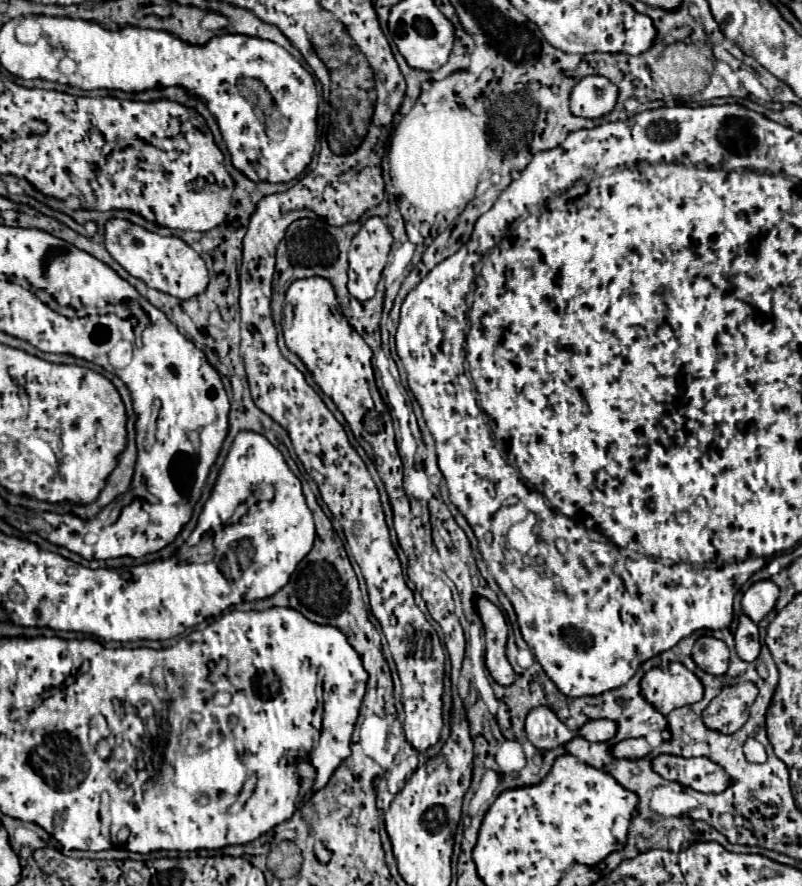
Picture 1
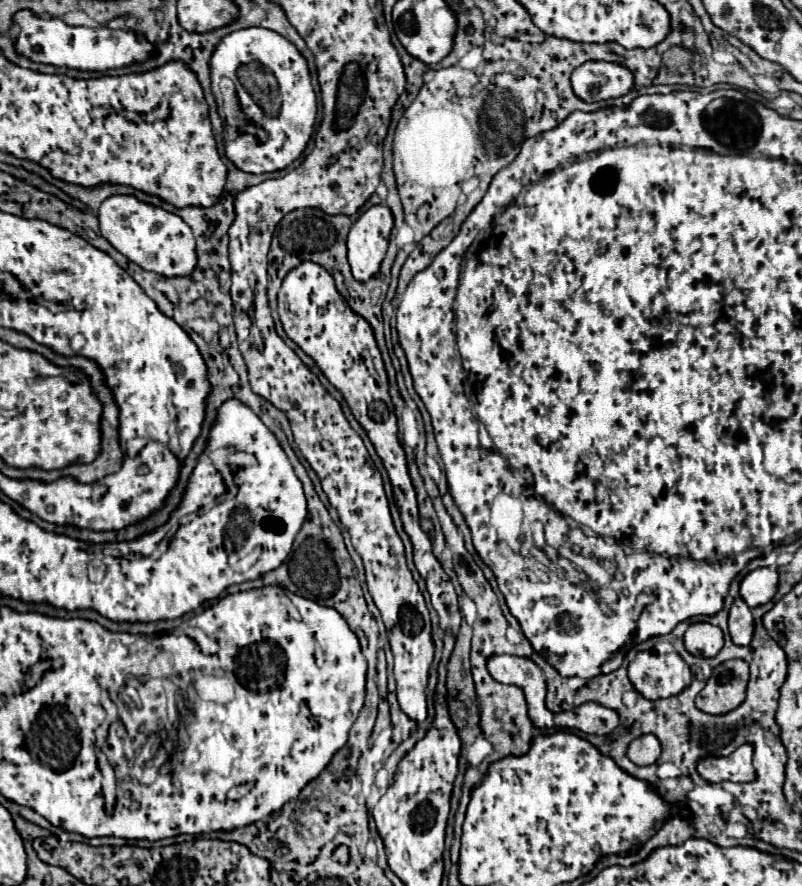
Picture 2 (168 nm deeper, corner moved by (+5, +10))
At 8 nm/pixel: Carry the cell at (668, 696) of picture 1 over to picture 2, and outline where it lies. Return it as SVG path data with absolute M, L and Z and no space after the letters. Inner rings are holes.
M638 652L628 664L628 678L648 700L676 696L692 682L690 668L678 652Z

